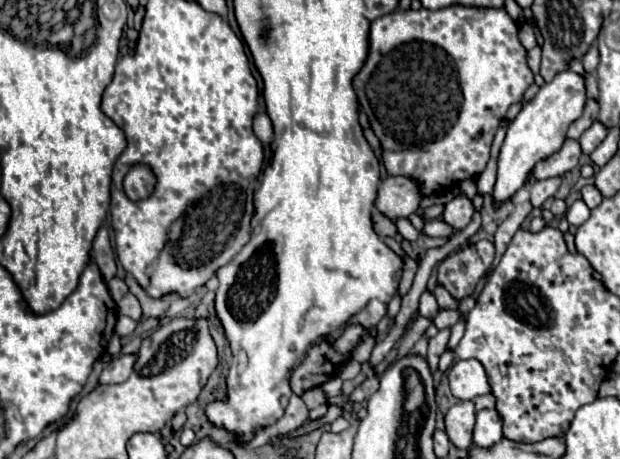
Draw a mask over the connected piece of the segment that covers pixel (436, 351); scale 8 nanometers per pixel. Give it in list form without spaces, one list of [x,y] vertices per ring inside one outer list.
[[[442,329],[442,331],[438,331],[438,335],[432,337],[430,343],[428,343],[428,365],[430,365],[430,371],[432,371],[432,373],[438,371],[438,359],[440,359],[440,355],[446,351],[448,337],[450,337],[450,329]]]

